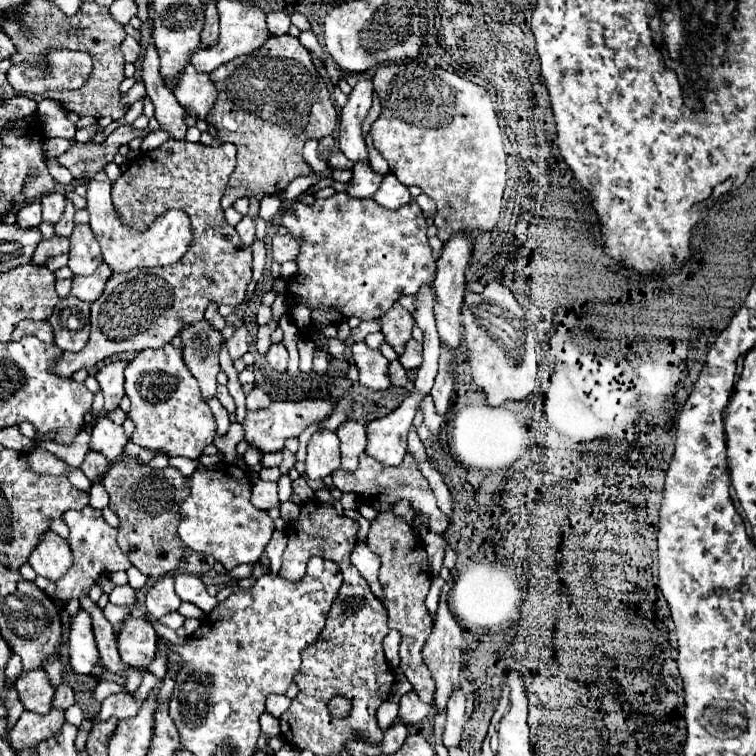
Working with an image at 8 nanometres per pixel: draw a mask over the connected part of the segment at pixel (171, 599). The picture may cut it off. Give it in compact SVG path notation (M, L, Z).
M171 576L159 578L157 582L151 584L151 588L147 592L145 606L147 606L149 614L153 614L157 620L161 616L165 616L167 612L177 610L179 604L181 604L181 600L179 600L179 596L173 590L173 578Z

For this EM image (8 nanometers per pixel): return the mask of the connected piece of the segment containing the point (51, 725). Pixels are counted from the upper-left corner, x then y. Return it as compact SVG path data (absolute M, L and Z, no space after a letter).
M25 710L17 720L15 728L9 732L7 742L15 752L21 752L23 748L35 748L39 742L51 736L57 736L63 722L65 722L65 716L61 710L51 710L45 716Z

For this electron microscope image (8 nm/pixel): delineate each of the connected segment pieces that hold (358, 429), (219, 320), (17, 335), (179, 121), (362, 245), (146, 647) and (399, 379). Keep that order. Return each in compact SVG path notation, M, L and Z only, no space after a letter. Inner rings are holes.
M347 420L337 428L337 436L341 440L341 468L343 470L355 470L359 454L365 450L365 426Z
M211 304L211 306L207 308L205 320L207 320L207 322L211 324L211 328L215 328L215 330L223 330L223 328L225 328L225 320L223 320L223 316L217 312L217 304Z
M21 320L13 332L13 340L21 340L25 334L37 336L41 342L53 342L53 328L49 322L37 322L37 320Z
M149 44L145 50L141 78L147 88L147 96L155 106L155 118L161 124L161 130L165 130L173 140L185 140L187 124L183 120L185 120L187 112L175 100L173 92L165 86L165 82L159 74L159 54L153 44Z
M337 192L327 200L315 200L315 206L297 202L281 214L281 224L293 236L303 238L297 256L299 274L289 282L287 308L295 324L307 334L317 332L317 324L339 322L343 316L345 320L351 316L361 320L379 318L401 294L415 296L419 288L431 284L435 276L435 258L427 240L427 220L421 216L421 208L415 200L399 210L387 210L373 198L351 198L345 192Z
M127 618L123 622L123 630L117 636L117 646L119 646L121 660L129 668L147 672L151 660L155 660L157 634L147 620Z
M393 360L393 362L389 362L389 380L391 380L391 384L393 384L393 386L403 386L403 388L407 388L409 392L413 390L413 384L407 380L407 376L405 376L405 370L401 368L399 360Z

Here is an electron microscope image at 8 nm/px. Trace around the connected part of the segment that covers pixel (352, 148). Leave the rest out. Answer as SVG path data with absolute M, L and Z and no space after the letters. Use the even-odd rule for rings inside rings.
M359 80L353 92L349 94L347 104L341 110L339 118L339 148L341 152L353 160L369 164L369 154L365 148L365 140L361 134L361 124L371 108L371 80Z

